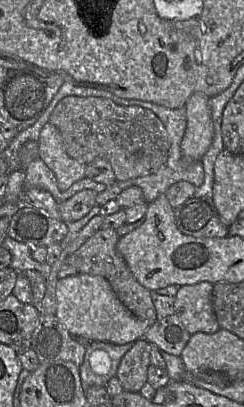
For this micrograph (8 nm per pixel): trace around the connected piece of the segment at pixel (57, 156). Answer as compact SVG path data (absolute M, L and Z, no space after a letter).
M47 122L39 135L39 156L54 172L58 188L67 190L76 181L86 177L86 164L70 157L59 130Z

